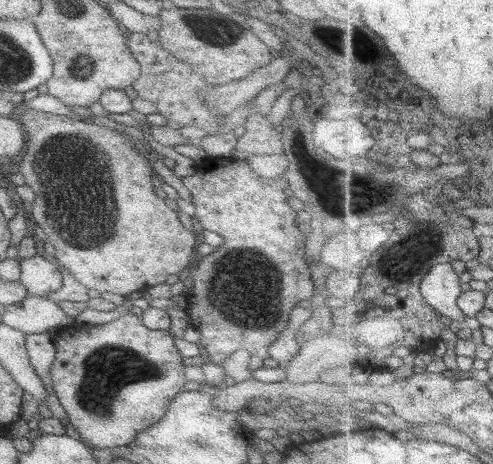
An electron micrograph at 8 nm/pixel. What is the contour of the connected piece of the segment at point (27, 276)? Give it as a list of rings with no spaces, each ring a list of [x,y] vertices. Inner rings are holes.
[[[33,255],[19,260],[20,277],[18,281],[29,294],[43,297],[44,294],[55,292],[62,283],[59,269],[46,256]]]

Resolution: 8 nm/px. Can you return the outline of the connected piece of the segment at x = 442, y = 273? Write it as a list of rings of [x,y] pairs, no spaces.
[[[451,263],[433,265],[423,278],[420,290],[439,314],[461,322],[467,318],[458,305],[458,298],[463,294],[461,276],[453,270]]]

